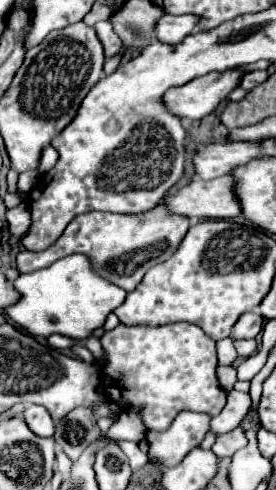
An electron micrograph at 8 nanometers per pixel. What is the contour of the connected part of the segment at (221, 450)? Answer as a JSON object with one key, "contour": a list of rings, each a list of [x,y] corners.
{"contour":[[[239,426],[227,434],[221,434],[217,436],[217,442],[215,442],[215,454],[221,458],[221,456],[233,456],[237,450],[245,448],[247,446],[247,436],[245,436],[245,430]]]}

